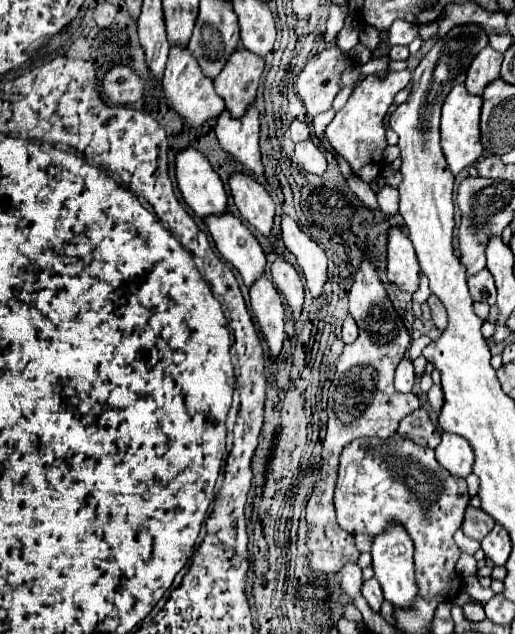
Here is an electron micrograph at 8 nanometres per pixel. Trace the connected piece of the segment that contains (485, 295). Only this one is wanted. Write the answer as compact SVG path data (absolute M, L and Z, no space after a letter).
M487 268L469 278L469 292L475 302L487 302L489 306L496 303L494 278Z

